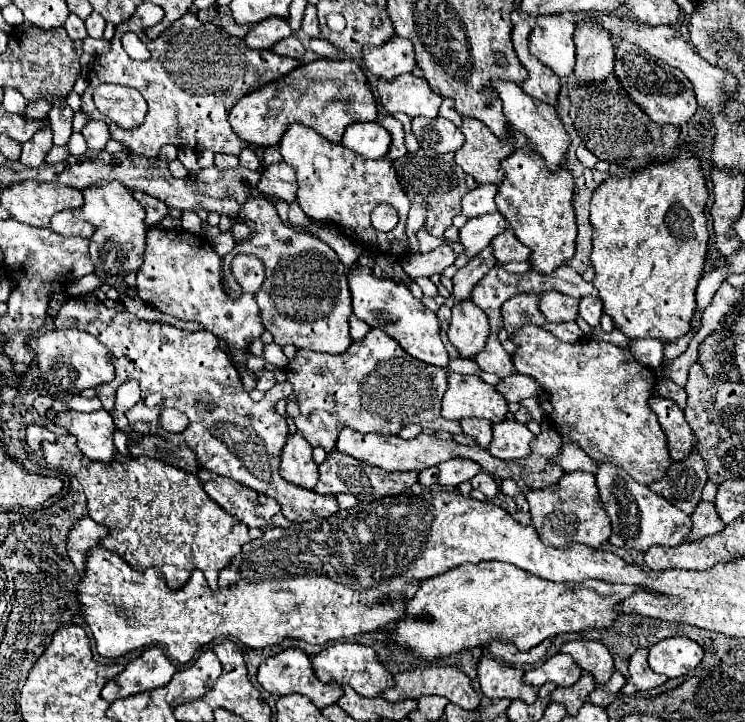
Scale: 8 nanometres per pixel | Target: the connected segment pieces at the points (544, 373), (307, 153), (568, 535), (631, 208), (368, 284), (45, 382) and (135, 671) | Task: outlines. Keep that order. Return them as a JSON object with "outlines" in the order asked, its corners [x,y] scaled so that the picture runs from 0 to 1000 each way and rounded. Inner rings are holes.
{"outlines":[[[[713,449],[710,454],[694,454],[683,471],[691,476],[691,490],[686,501],[697,518],[707,518],[718,524],[726,537],[737,546],[742,571],[737,573],[740,584],[756,604],[756,609],[774,612],[796,637],[815,637],[826,645],[842,651],[858,670],[874,670],[879,662],[887,662],[901,643],[895,629],[895,609],[890,607],[890,596],[885,596],[885,584],[879,573],[868,565],[868,551],[879,535],[879,515],[863,504],[858,504],[844,482],[831,482],[820,474],[783,468],[783,474],[758,476],[745,468],[740,460]]],[[[391,172],[374,197],[374,208],[380,222],[393,230],[399,241],[399,280],[404,291],[420,305],[434,305],[452,310],[471,332],[487,338],[501,352],[525,352],[541,355],[546,349],[546,327],[544,307],[549,294],[549,274],[541,269],[525,222],[509,219],[482,219],[471,213],[471,208],[458,199],[442,197],[428,188],[423,180],[407,172]],[[509,283],[525,283],[533,291],[536,307],[522,321],[509,321],[501,316],[495,299]]],[[[791,654],[758,657],[748,670],[732,679],[713,679],[707,684],[713,701],[713,720],[729,753],[745,759],[761,759],[769,753],[785,753],[807,759],[820,742],[820,723],[809,706],[799,673],[799,659]]],[[[917,199],[911,213],[898,224],[874,224],[842,247],[820,244],[793,274],[796,396],[804,402],[812,435],[823,440],[826,454],[842,468],[890,468],[898,474],[922,463],[928,454],[933,399],[944,380],[952,332],[946,302],[952,266],[936,208],[930,199]]],[[[474,366],[468,371],[466,385],[474,413],[474,435],[482,443],[493,446],[498,454],[514,457],[519,465],[533,471],[546,490],[552,490],[565,501],[595,510],[603,504],[600,485],[592,474],[587,438],[565,416],[560,416],[544,393],[536,393],[522,385],[506,385],[501,382],[501,374],[495,368],[482,368],[482,366]]],[[[95,454],[95,457],[66,457],[42,474],[47,496],[55,512],[52,543],[60,548],[106,546],[114,537],[130,537],[138,529],[152,526],[152,507],[146,501],[146,485],[130,474],[128,465]]],[[[213,895],[197,898],[187,911],[176,914],[168,928],[149,939],[136,964],[144,972],[154,972],[160,967],[179,964],[192,956],[205,956],[224,947],[235,934],[235,922],[227,917],[221,903]]]]}

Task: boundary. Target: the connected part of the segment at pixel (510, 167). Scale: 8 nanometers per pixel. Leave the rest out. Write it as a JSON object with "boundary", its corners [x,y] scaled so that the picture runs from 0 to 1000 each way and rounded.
{"boundary":[[[713,202],[694,205],[686,216],[672,224],[678,235],[678,249],[667,266],[667,288],[683,305],[691,327],[699,338],[713,343],[710,366],[721,377],[742,377],[753,366],[758,366],[772,352],[772,330],[774,330],[774,302],[769,288],[772,269],[772,247],[761,235],[761,230],[750,230],[750,235],[740,238],[726,213],[721,213]]]}

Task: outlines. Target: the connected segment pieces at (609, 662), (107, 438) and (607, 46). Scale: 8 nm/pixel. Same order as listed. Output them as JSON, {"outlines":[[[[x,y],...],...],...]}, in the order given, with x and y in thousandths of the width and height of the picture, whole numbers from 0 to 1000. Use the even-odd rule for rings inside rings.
{"outlines":[[[[766,886],[756,892],[750,903],[769,909],[780,928],[796,934],[801,947],[812,947],[823,934],[823,911],[801,886]]],[[[128,568],[128,571],[79,571],[71,584],[82,593],[87,593],[93,601],[103,604],[103,618],[109,620],[109,626],[119,634],[119,637],[152,637],[154,629],[154,618],[152,618],[152,582],[146,576],[144,568]]],[[[785,28],[772,39],[772,66],[774,66],[774,89],[772,108],[788,114],[807,114],[823,102],[826,64],[820,55],[820,44],[815,44],[807,30]]]]}

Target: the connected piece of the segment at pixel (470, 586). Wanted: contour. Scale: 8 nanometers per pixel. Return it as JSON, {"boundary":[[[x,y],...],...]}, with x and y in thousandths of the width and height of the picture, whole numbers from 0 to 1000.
{"boundary":[[[678,778],[616,781],[597,795],[568,803],[562,820],[546,834],[546,853],[525,873],[525,886],[554,900],[570,914],[651,895],[664,881],[710,900],[734,884],[788,870],[820,870],[834,853],[828,839],[852,823],[858,812],[788,803],[766,814],[758,806],[737,806]]]}

